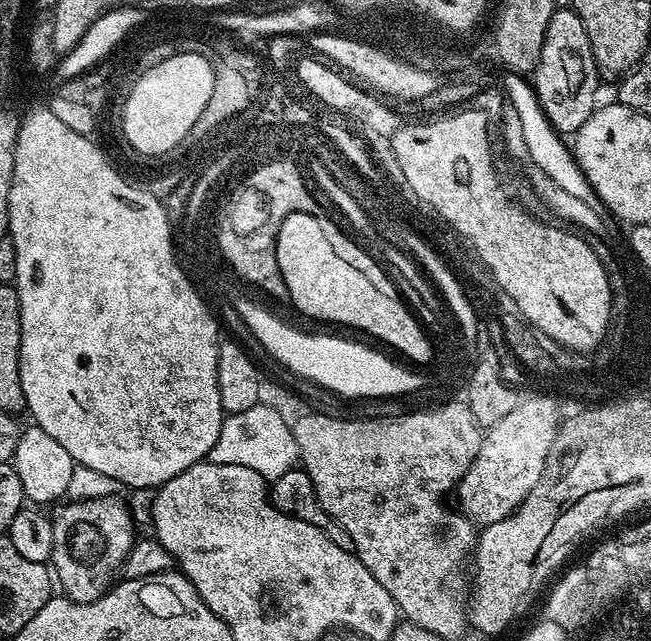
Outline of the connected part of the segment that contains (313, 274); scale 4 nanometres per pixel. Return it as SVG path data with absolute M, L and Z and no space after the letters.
M292 216L292 220L284 224L284 232L280 232L278 247L279 268L284 268L284 276L288 276L286 290L292 292L296 304L300 304L304 312L316 312L316 316L332 316L332 320L360 324L360 328L368 328L368 332L376 332L376 336L392 340L392 344L404 348L404 352L408 352L408 356L416 356L416 360L432 356L422 339L424 331L418 327L412 308L399 295L382 288L371 275L360 276L356 268L348 268L344 260L338 259L329 240L324 240L324 232L320 232L320 224L316 224L316 220L308 220L308 216Z

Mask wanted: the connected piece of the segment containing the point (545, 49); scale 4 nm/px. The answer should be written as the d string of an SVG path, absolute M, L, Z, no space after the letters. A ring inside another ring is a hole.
M571 7L557 8L550 18L550 26L546 26L542 42L542 54L536 71L531 73L530 83L546 118L560 134L576 133L582 122L596 111L596 91L600 88L602 77L594 62L586 26L582 26L582 18L578 18Z

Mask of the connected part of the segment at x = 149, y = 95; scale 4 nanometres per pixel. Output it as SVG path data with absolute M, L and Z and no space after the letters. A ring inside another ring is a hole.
M174 53L172 57L151 66L133 83L124 102L126 110L127 147L141 152L144 158L163 156L190 132L198 114L206 108L214 90L213 62L198 53Z

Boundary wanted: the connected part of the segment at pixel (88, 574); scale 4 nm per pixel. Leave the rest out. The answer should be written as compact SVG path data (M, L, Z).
M96 496L93 500L68 503L61 503L50 516L54 530L50 568L63 595L79 604L94 602L112 587L114 580L108 575L119 573L130 554L134 543L132 509L116 496Z

